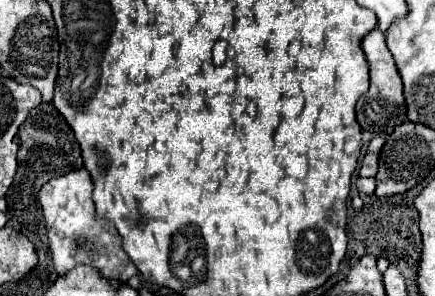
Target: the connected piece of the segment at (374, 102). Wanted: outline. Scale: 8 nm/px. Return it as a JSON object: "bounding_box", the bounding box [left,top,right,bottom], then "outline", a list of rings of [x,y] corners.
{"bounding_box":[357,29,405,137],"outline":[[[373,29],[371,33],[365,35],[365,39],[361,41],[363,53],[367,57],[369,63],[369,73],[371,73],[371,87],[365,95],[359,97],[357,101],[357,121],[361,125],[361,129],[373,133],[373,135],[381,135],[387,137],[389,133],[393,133],[393,129],[397,125],[401,125],[405,121],[405,99],[403,99],[403,81],[401,75],[395,67],[395,61],[387,49],[385,43],[385,35],[379,29]]]}

